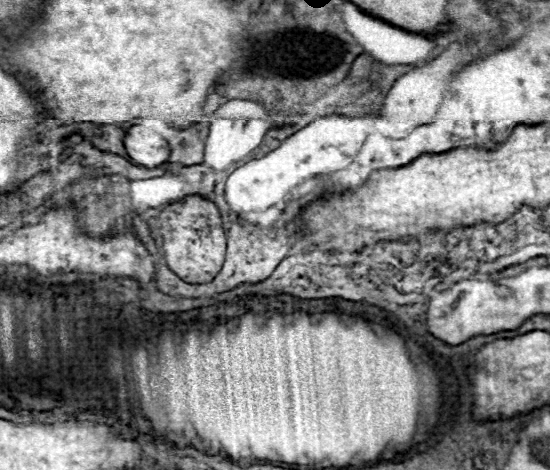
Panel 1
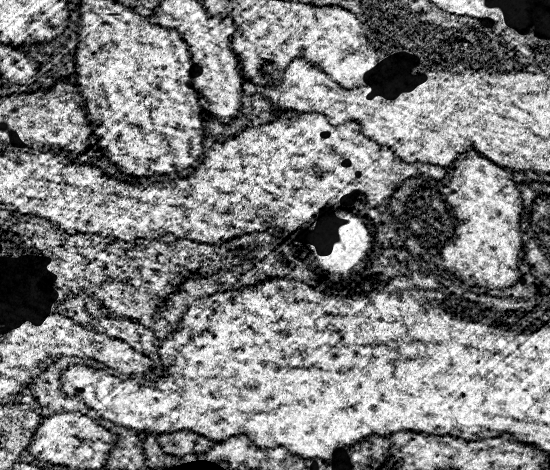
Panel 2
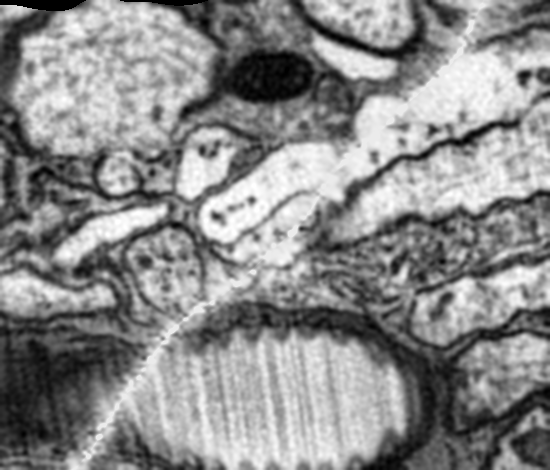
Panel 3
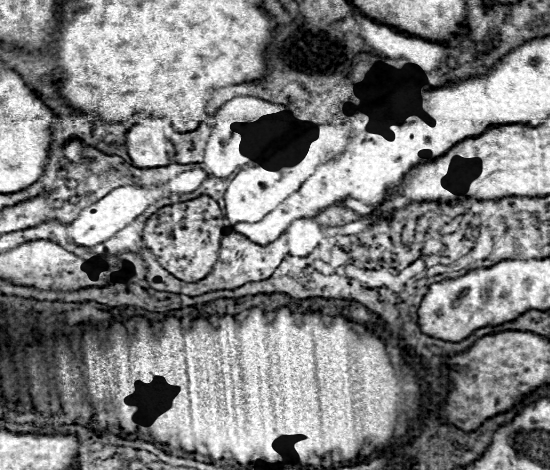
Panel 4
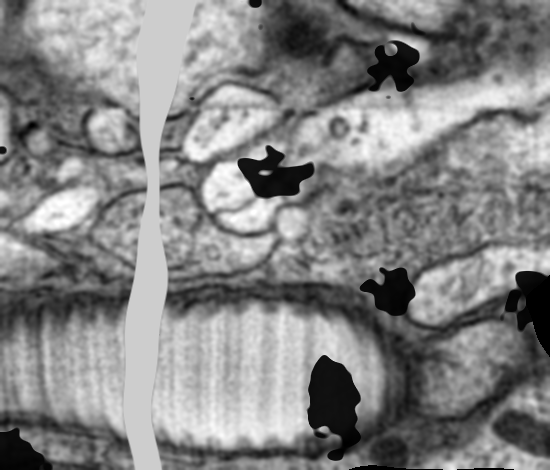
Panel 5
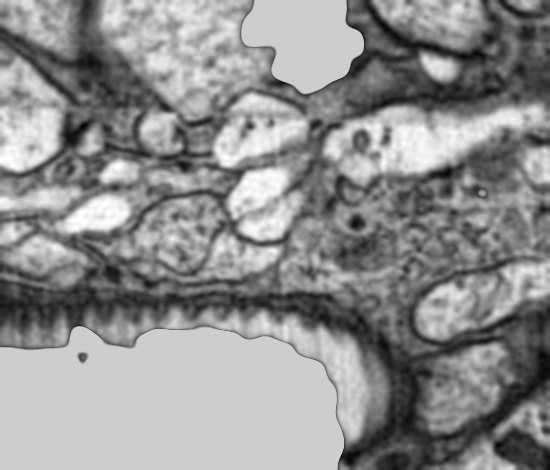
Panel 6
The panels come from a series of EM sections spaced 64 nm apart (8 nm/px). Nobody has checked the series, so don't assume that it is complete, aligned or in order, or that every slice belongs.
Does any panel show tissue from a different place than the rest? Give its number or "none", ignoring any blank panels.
2

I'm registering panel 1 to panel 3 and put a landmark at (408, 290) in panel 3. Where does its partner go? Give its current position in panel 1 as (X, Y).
(423, 284)

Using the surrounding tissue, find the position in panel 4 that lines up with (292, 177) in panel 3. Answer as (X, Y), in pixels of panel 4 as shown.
(321, 154)

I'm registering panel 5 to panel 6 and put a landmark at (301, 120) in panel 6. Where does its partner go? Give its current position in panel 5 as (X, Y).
(276, 110)

